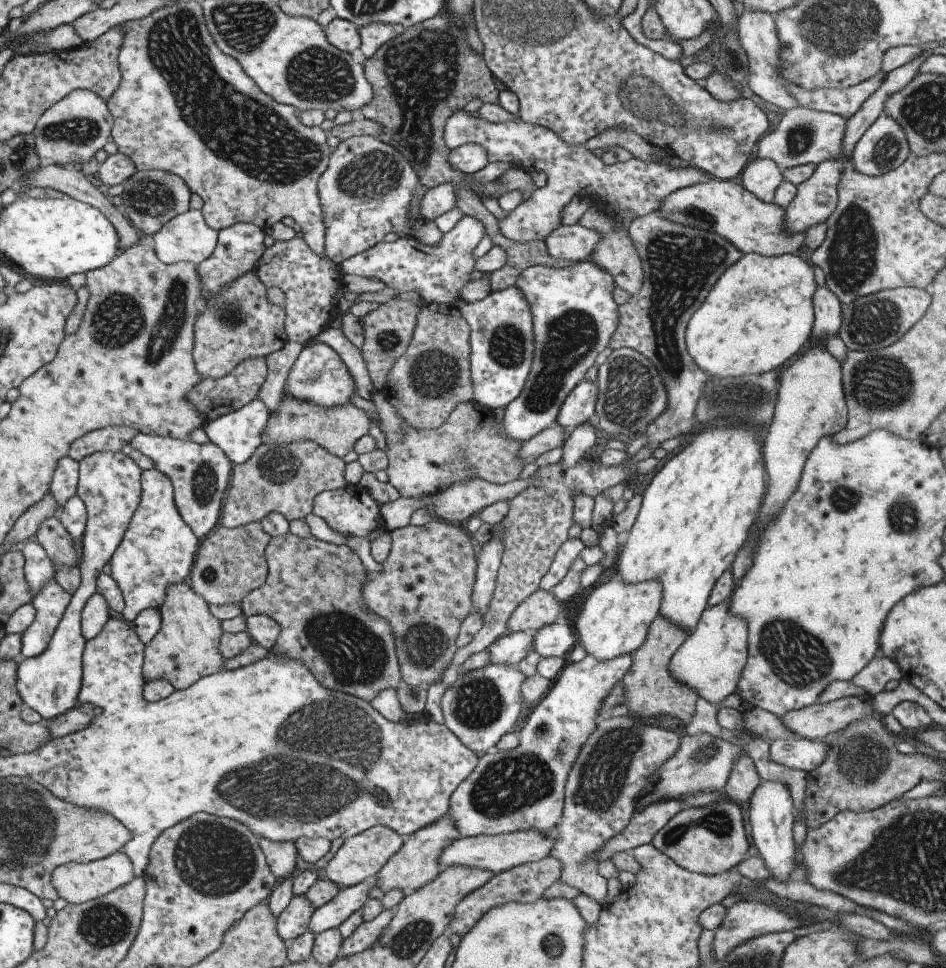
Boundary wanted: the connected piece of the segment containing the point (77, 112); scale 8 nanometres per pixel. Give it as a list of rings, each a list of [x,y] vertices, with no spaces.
[[[85,89],[71,91],[39,115],[33,130],[33,150],[43,162],[57,162],[67,168],[81,168],[97,150],[108,142],[112,116],[99,95]]]

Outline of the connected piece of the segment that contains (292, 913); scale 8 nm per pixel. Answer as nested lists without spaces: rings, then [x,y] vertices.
[[[303,893],[292,895],[287,906],[276,916],[277,934],[285,943],[291,942],[308,930],[308,924],[315,908],[308,903]]]

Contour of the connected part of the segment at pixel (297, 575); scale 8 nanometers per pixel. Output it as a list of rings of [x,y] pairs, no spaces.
[[[287,532],[269,539],[264,557],[268,566],[265,582],[249,591],[239,605],[241,614],[245,616],[265,615],[279,625],[278,637],[269,650],[287,659],[298,659],[321,686],[368,703],[380,690],[397,690],[401,686],[394,633],[383,618],[368,609],[362,599],[360,592],[367,574],[355,552],[347,545],[323,542],[311,535],[298,537]]]

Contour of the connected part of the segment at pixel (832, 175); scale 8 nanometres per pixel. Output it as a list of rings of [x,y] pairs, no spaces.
[[[822,162],[812,175],[796,186],[793,200],[784,208],[784,227],[788,233],[803,231],[808,226],[825,222],[836,205],[835,186],[842,162]]]

